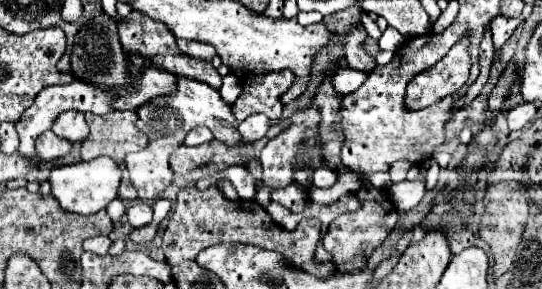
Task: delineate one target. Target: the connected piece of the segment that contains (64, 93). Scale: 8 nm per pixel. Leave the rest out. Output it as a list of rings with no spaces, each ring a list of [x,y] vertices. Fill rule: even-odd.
[[[76,79],[72,83],[68,83],[68,85],[54,85],[54,87],[44,89],[44,93],[40,93],[40,97],[36,97],[36,101],[26,109],[26,113],[16,123],[18,137],[20,137],[18,153],[22,157],[32,159],[36,155],[34,153],[34,141],[36,141],[36,137],[40,137],[44,131],[48,131],[52,127],[52,123],[58,119],[60,113],[66,113],[66,111],[86,113],[86,111],[90,111],[94,115],[104,115],[104,113],[112,111],[110,103],[112,103],[112,95],[110,93],[104,93],[102,89],[96,89],[94,85],[88,85],[88,83],[76,81]]]

